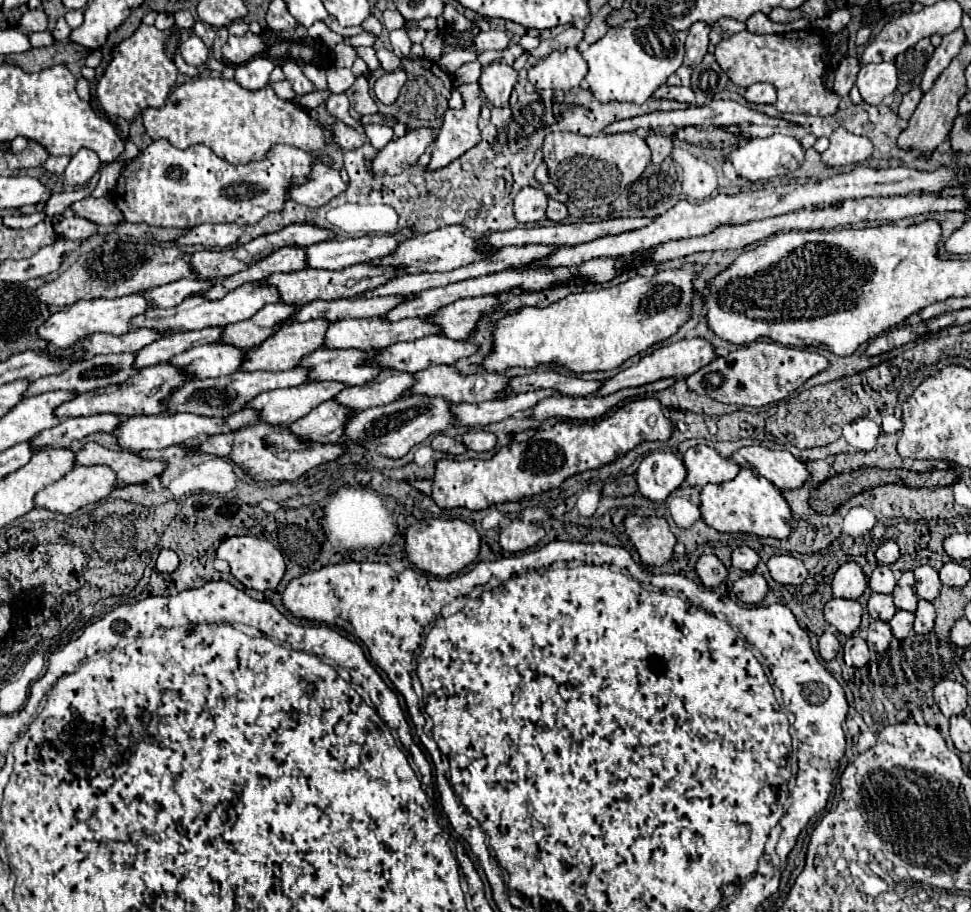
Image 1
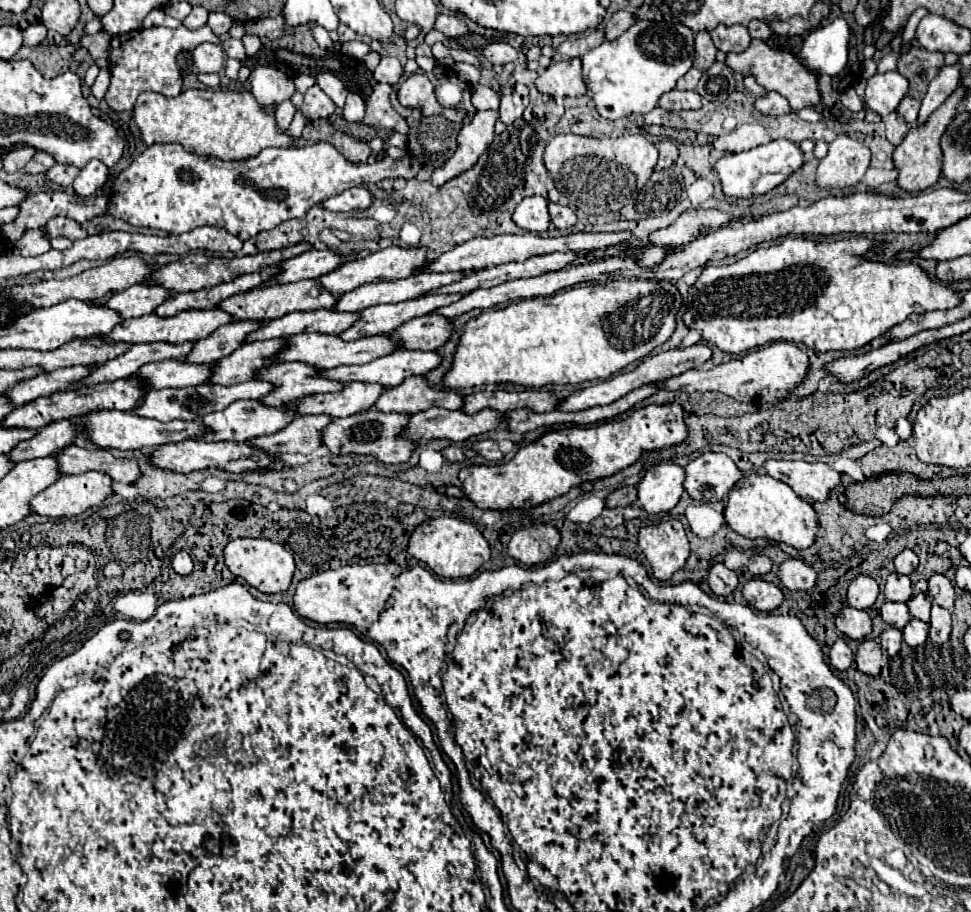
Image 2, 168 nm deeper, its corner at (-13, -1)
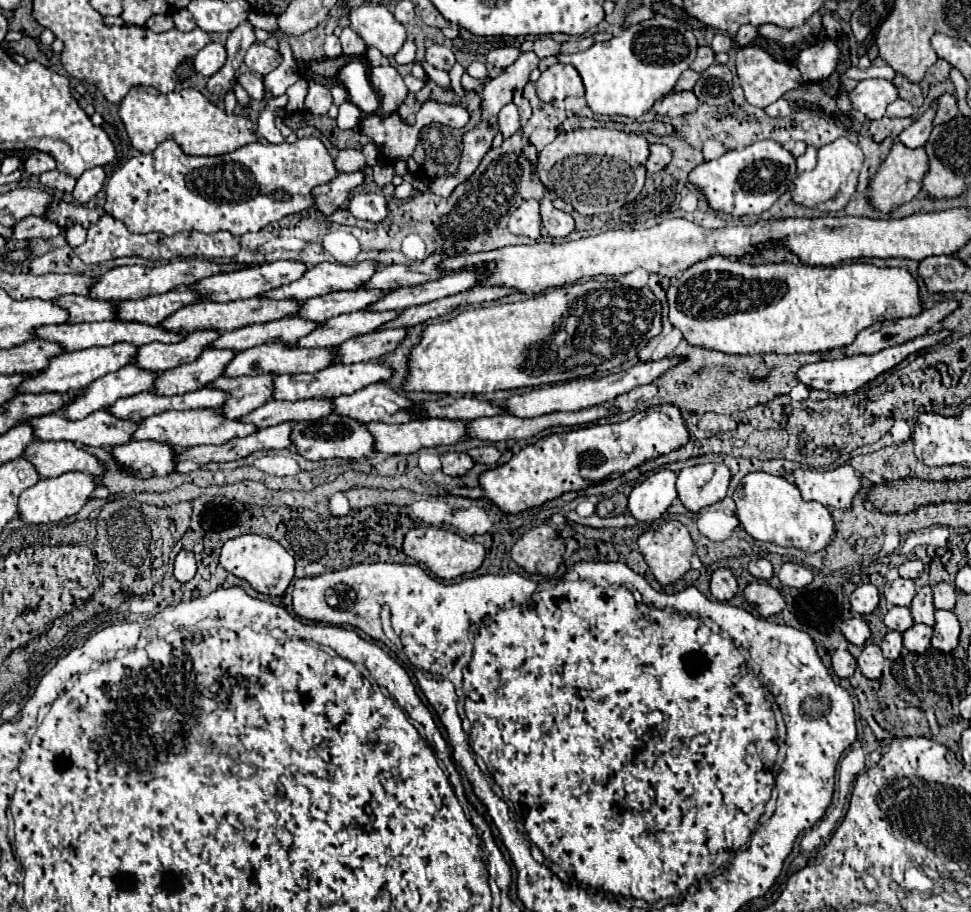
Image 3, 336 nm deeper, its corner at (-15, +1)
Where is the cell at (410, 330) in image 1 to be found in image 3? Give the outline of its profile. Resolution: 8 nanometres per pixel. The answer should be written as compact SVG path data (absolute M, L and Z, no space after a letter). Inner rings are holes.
M270 343L270 345L260 345L252 347L248 351L240 351L234 355L234 359L226 365L224 377L240 377L240 375L294 375L294 373L312 373L320 371L328 365L332 365L334 359L334 349L300 349L292 347L288 343Z

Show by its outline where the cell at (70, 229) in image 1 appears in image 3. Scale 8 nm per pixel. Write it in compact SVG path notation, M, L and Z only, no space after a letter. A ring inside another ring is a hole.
M30 215L28 219L20 219L16 227L12 227L12 239L16 241L28 241L28 239L40 239L40 237L56 237L60 233L60 227L44 217Z

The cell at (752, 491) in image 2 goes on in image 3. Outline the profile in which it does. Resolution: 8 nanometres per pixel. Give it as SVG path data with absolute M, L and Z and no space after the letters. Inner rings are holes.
M750 473L742 479L742 485L734 493L736 515L740 525L758 541L770 541L782 547L796 547L810 553L824 549L834 535L834 519L830 511L816 503L804 501L796 485L784 477L768 473Z

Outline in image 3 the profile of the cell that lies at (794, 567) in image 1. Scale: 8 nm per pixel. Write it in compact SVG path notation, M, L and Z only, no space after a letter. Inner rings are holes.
M784 563L780 573L778 573L782 585L788 585L788 587L806 587L812 583L812 571L806 569L804 565L798 565L798 563Z

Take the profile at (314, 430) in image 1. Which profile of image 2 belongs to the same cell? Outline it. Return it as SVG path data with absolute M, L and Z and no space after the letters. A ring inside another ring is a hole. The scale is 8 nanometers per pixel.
M300 415L286 429L266 437L254 437L250 439L250 443L272 455L278 453L310 455L312 451L322 447L322 429L330 425L330 421L332 417Z

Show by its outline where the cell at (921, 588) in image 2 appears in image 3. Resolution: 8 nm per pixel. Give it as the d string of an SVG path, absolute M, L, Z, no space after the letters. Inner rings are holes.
M930 585L922 587L922 589L916 593L910 611L912 611L914 623L924 623L924 625L930 625L930 627L934 625L934 611L936 611L936 609L934 609L934 605L932 605L932 587L930 587Z

